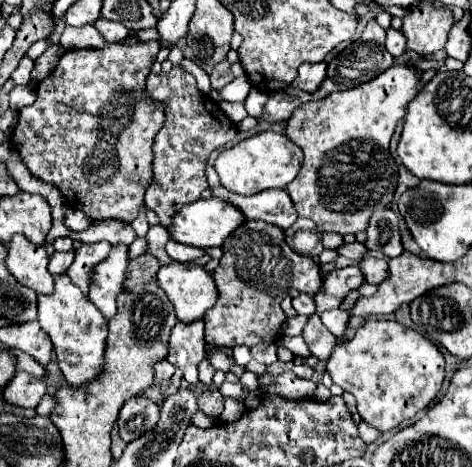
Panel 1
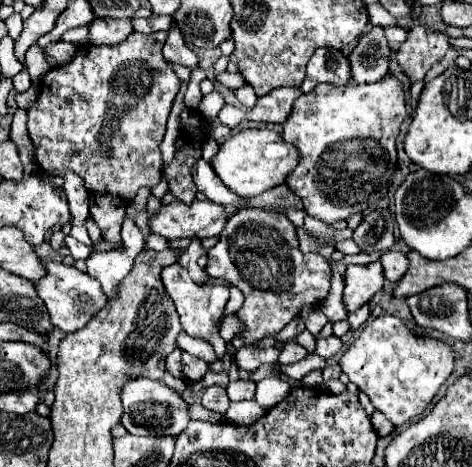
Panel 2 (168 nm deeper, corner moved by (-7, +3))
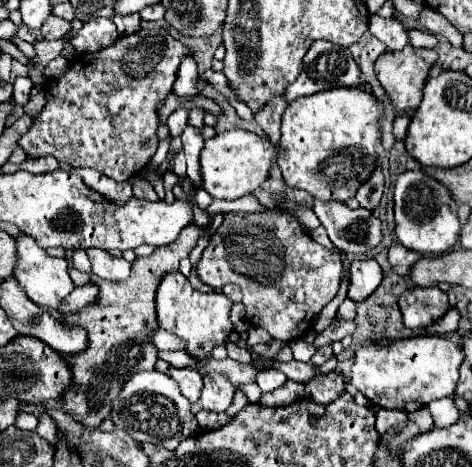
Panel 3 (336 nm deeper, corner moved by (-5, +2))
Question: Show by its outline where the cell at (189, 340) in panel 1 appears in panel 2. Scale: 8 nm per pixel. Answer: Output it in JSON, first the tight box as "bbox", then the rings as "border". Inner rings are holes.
{"bbox":[183,354,207,390],"border":[[[183,354],[183,376],[185,376],[187,390],[191,390],[189,388],[191,382],[203,380],[205,372],[207,372],[207,362],[205,360],[199,360],[199,358],[191,356],[191,354]]]}

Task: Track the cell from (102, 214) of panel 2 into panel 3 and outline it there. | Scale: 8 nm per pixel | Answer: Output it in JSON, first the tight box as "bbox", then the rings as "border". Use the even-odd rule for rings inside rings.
{"bbox":[73,169,131,205],"border":[[[73,169],[73,173],[77,173],[85,181],[85,185],[89,185],[89,189],[93,189],[95,193],[101,193],[107,201],[113,201],[113,205],[123,205],[131,197],[129,181],[119,183],[119,181],[113,181],[111,177],[95,173],[93,169]]]}

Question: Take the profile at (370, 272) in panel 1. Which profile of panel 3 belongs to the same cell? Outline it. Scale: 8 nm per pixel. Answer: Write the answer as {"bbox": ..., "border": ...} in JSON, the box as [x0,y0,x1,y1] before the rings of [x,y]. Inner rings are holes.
{"bbox":[387,243,421,277],"border":[[[395,243],[395,245],[391,245],[391,247],[389,247],[389,257],[387,257],[387,261],[389,261],[389,265],[393,267],[393,271],[395,271],[397,275],[405,277],[405,275],[409,273],[411,265],[413,265],[419,257],[421,257],[421,255],[419,255],[417,251],[405,249],[403,245]]]}

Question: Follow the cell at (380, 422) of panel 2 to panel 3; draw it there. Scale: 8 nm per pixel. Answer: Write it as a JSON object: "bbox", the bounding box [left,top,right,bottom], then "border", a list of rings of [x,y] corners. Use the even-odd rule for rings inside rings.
{"bbox":[377,409,407,435],"border":[[[379,409],[377,411],[377,431],[379,431],[379,435],[389,433],[391,429],[403,425],[405,421],[407,421],[407,413],[387,411],[387,409]]]}

